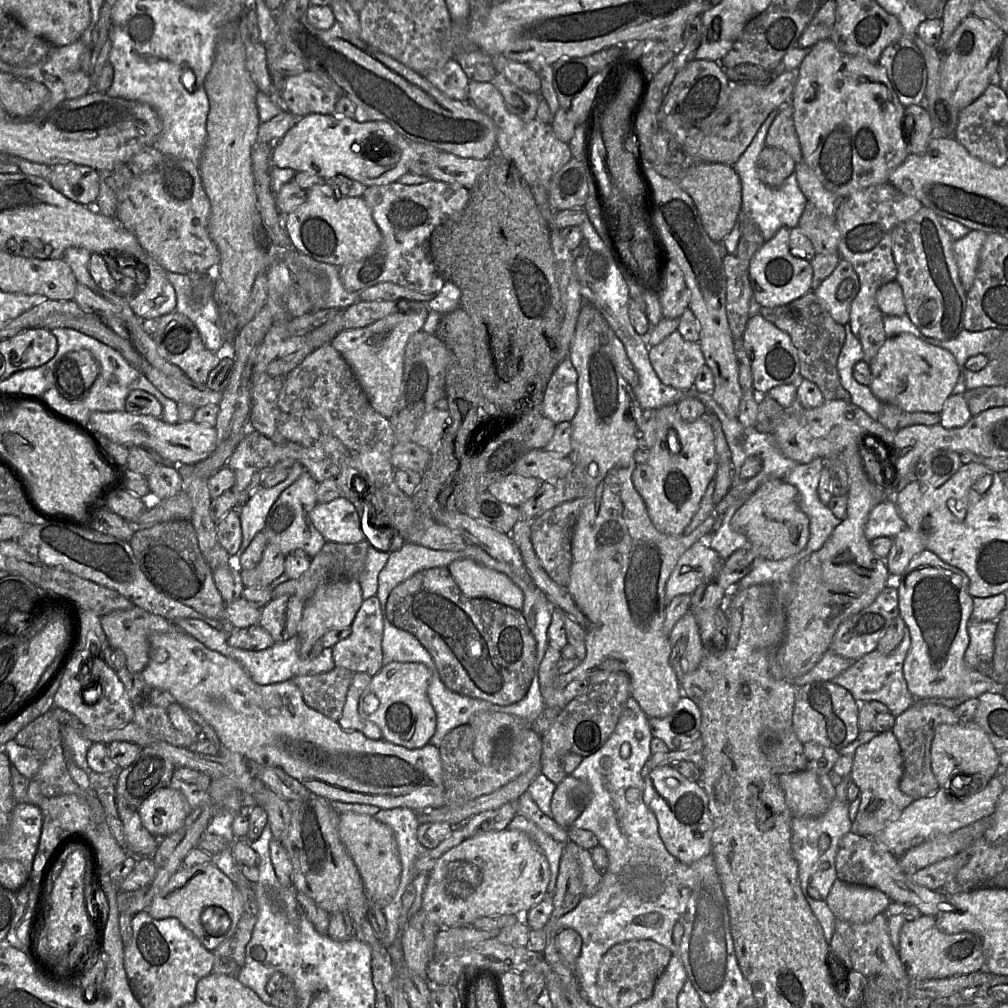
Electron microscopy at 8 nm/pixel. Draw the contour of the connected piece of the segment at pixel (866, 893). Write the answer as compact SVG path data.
M839 879L827 896L827 905L836 919L858 924L885 913L890 902L888 896L876 888L852 885Z

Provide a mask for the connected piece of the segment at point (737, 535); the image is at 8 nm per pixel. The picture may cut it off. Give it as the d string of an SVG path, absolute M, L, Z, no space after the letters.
M745 499L737 500L724 514L723 519L717 520L713 526L709 547L719 554L722 561L726 561L734 552L748 543L744 534L731 528L731 519L744 501Z

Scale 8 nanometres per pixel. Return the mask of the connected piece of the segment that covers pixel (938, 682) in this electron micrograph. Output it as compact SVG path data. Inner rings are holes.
M924 549L910 560L898 578L893 579L898 591L899 616L911 637L903 675L913 697L916 700L943 697L965 701L995 690L997 683L993 678L969 667L964 661L969 644L968 623L973 611L967 575Z

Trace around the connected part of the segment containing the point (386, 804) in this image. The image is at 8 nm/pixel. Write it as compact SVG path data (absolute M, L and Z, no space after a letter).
M174 627L171 631L166 633L156 633L150 635L148 643L149 661L147 666L141 672L145 682L152 688L161 688L170 692L175 698L175 702L182 705L185 709L192 709L198 712L215 730L223 750L238 753L248 762L255 762L260 766L279 767L289 776L302 783L311 793L323 797L329 802L341 801L345 803L369 804L378 806L380 809L406 807L416 813L422 813L430 809L443 807L444 786L442 783L442 763L438 747L428 743L422 748L407 749L403 746L387 742L384 739L369 739L360 731L345 731L341 728L338 721L332 720L308 707L303 700L300 689L296 686L292 679L280 683L259 685L250 678L245 669L236 660L207 648L194 637L177 627Z

